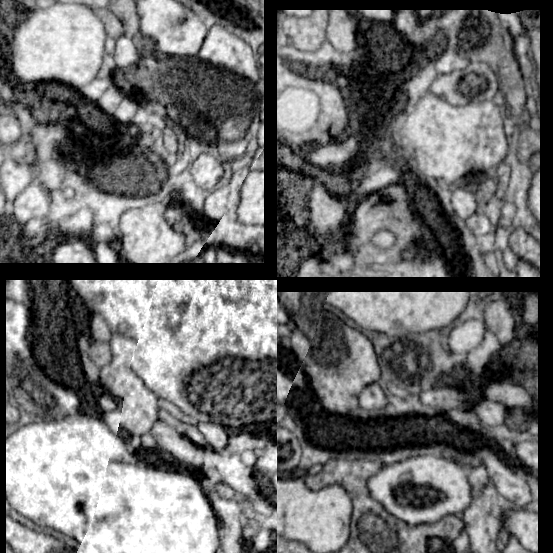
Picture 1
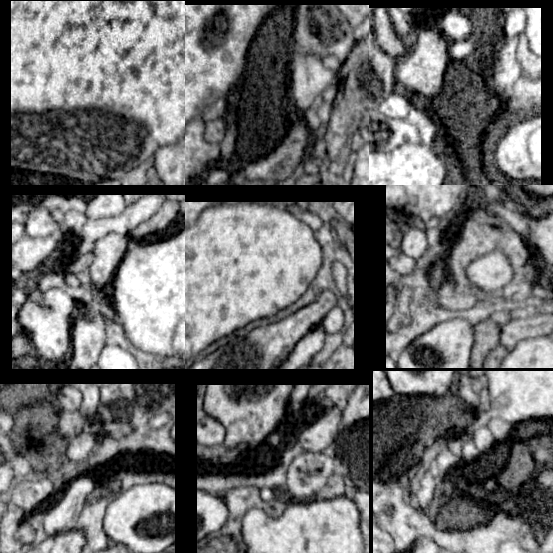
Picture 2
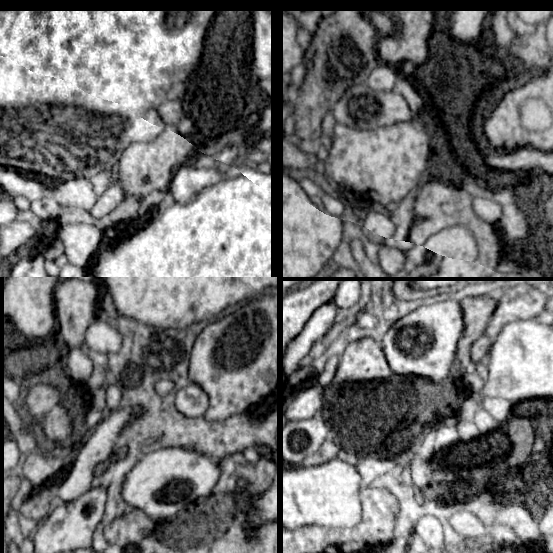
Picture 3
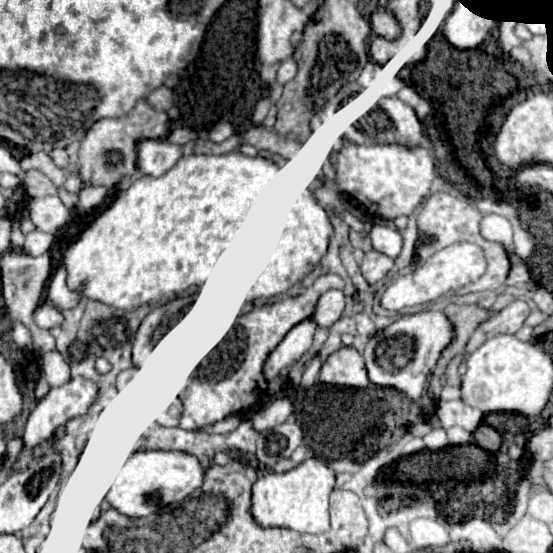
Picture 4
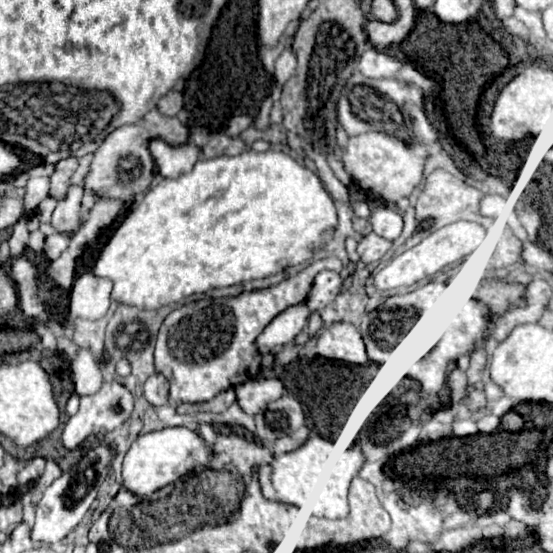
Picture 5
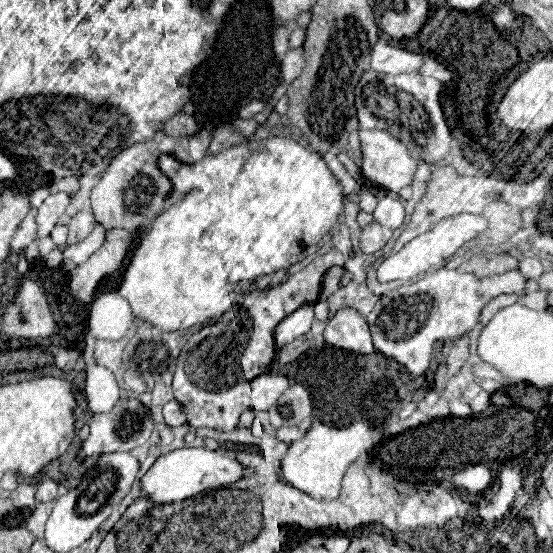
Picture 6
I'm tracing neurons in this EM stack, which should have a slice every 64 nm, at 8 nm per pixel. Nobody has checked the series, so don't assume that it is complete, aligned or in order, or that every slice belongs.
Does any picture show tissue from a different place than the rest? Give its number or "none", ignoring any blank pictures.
none

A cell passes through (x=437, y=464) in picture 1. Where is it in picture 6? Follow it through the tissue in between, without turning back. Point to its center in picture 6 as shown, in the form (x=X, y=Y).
(x=176, y=477)

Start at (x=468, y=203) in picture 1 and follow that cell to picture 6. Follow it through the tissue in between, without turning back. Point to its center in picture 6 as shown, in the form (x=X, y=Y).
(x=390, y=212)

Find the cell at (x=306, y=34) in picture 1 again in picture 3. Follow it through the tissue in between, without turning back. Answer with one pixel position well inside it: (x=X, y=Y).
(x=518, y=27)

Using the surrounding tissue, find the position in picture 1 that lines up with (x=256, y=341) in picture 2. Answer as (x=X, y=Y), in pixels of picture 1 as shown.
(x=55, y=552)

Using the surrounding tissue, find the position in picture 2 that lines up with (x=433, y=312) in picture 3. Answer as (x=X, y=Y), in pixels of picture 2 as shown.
(x=451, y=329)

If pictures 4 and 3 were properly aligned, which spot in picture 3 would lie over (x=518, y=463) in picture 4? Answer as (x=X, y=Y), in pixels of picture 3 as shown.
(x=552, y=452)

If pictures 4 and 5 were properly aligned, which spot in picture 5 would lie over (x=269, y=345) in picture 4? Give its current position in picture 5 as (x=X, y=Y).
(x=258, y=322)

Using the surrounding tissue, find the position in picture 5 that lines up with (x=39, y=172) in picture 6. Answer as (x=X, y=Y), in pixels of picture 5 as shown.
(x=28, y=153)

